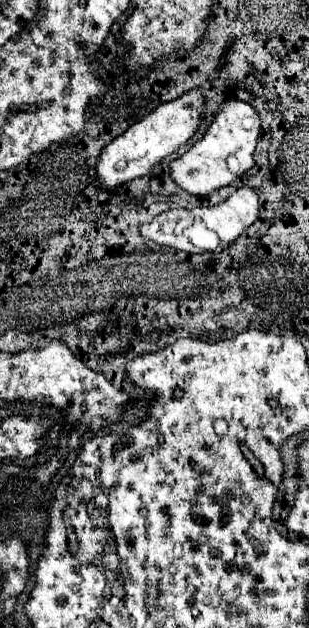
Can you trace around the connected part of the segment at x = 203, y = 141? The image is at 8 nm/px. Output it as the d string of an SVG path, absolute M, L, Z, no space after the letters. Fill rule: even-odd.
M229 101L221 107L211 127L205 135L181 157L171 161L171 177L173 181L191 195L211 195L213 191L227 187L231 181L239 179L247 173L255 161L253 151L257 139L261 135L261 119L259 113L243 101Z

